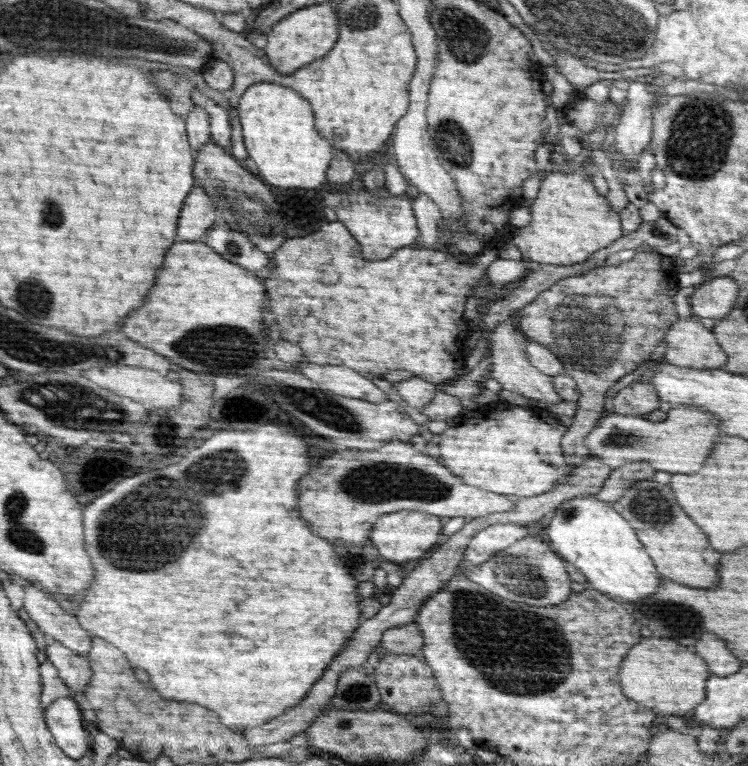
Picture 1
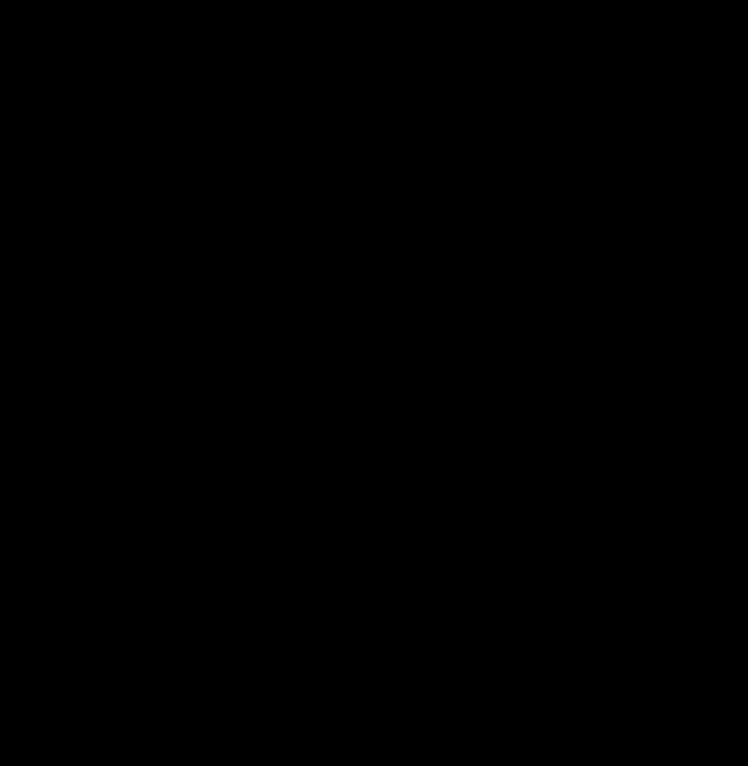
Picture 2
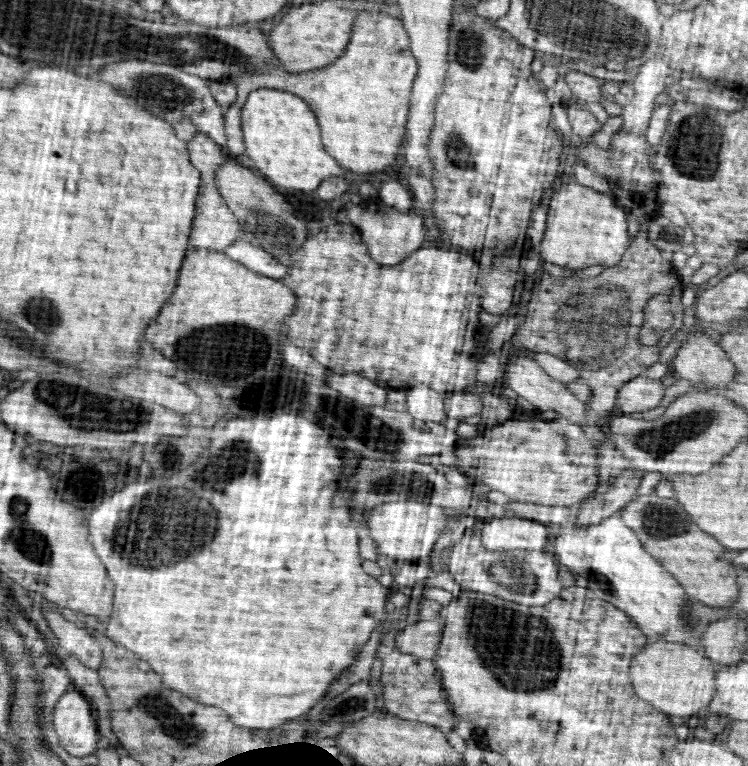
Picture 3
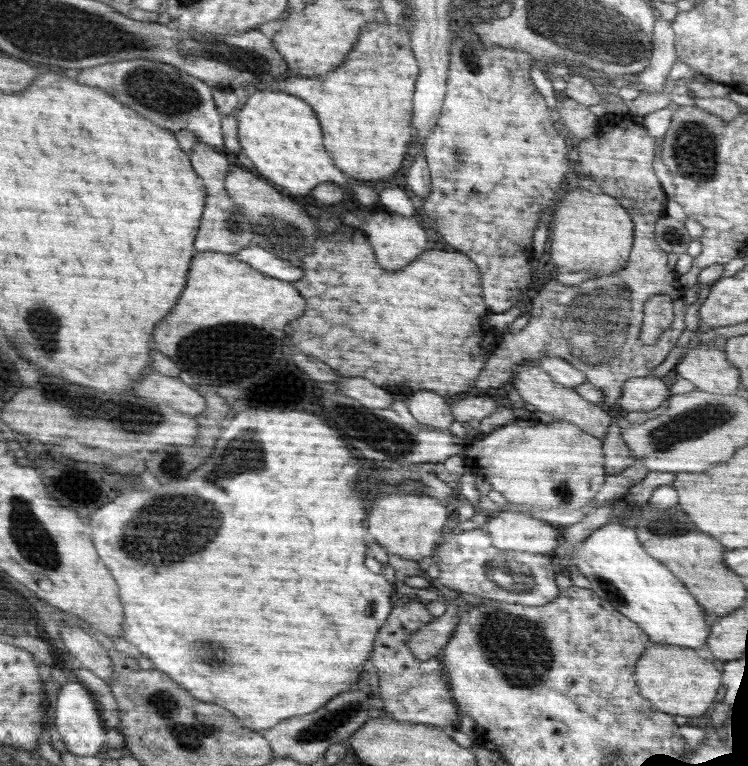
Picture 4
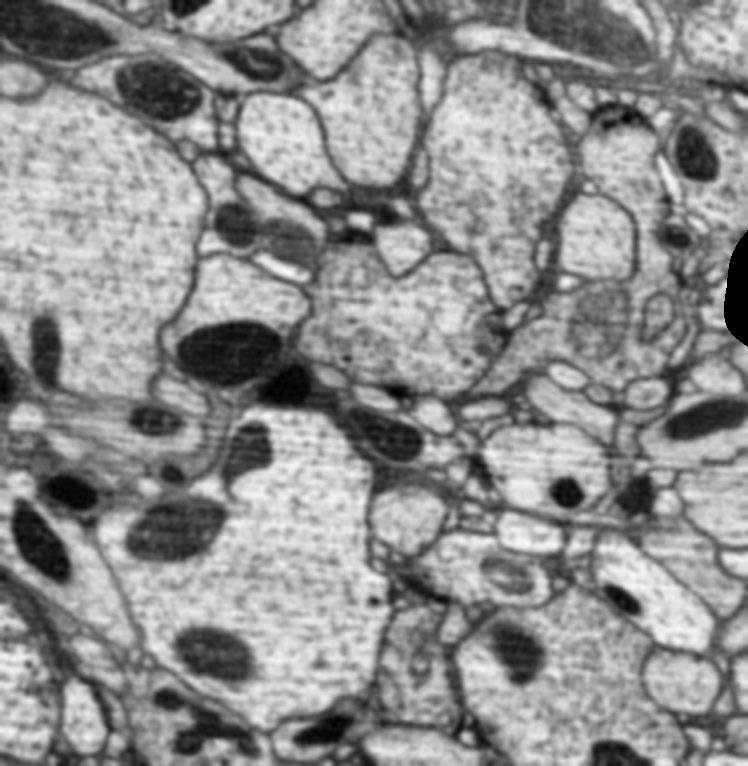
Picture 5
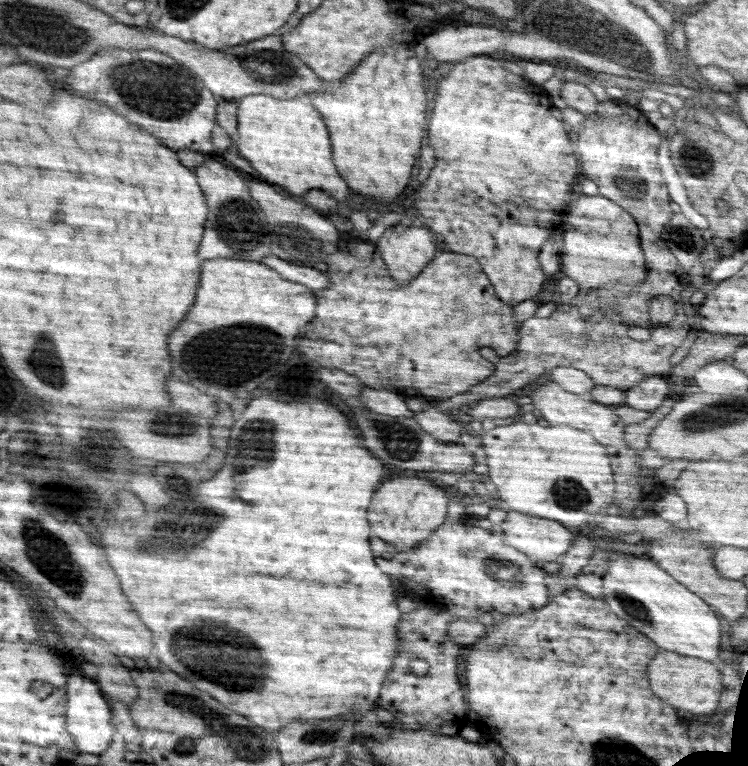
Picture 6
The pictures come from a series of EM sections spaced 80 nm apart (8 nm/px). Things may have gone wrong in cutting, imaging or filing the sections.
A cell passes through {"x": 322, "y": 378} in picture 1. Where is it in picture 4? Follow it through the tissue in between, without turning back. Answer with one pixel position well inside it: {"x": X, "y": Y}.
{"x": 357, "y": 388}

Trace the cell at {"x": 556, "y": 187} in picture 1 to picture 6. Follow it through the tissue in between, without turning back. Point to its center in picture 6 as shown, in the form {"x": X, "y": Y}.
{"x": 602, "y": 241}

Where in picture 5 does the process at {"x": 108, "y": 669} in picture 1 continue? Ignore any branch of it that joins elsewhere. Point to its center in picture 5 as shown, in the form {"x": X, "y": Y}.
{"x": 182, "y": 735}

